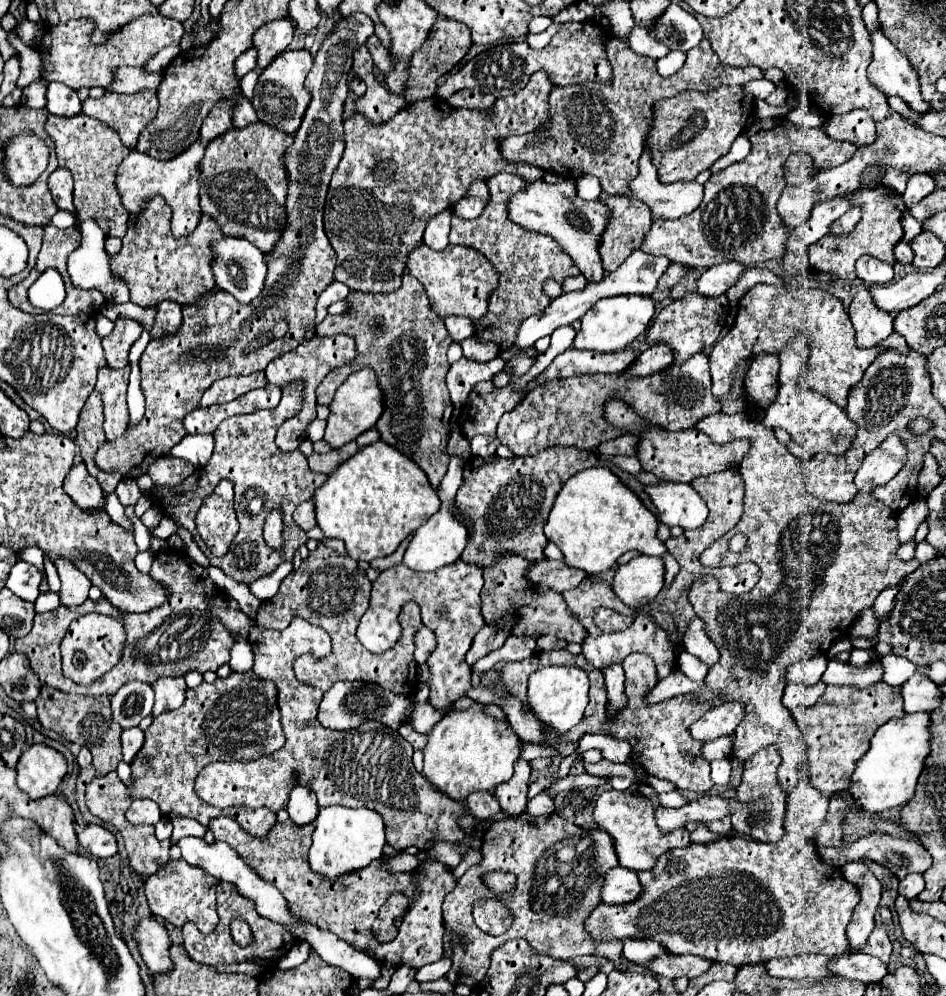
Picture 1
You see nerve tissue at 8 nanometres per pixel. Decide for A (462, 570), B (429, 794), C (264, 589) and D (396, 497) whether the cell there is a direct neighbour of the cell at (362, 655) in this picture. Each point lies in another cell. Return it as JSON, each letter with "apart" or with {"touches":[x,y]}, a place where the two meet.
{"A":{"touches":[399,623]},"B":{"touches":[306,620]},"C":{"touches":[278,587]},"D":{"touches":[352,557]}}

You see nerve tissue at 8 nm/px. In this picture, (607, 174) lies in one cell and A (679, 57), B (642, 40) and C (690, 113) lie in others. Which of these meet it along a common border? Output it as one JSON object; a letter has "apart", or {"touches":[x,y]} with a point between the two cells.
{"A":{"touches":[672,73]},"B":{"touches":[640,53]},"C":{"touches":[677,94]}}

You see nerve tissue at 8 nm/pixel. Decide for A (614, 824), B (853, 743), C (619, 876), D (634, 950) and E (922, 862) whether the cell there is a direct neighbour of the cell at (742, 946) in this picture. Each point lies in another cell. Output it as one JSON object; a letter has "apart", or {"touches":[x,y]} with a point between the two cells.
{"A":{"touches":[660,855]},"B":{"touches":[815,787]},"C":{"touches":[632,899]},"D":{"touches":[648,938]},"E":{"touches":[823,862]}}

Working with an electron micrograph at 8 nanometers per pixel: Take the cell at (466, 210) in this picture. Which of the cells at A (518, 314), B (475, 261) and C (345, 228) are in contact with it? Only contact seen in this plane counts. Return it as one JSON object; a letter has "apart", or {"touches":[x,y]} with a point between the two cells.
{"A":{"touches":[483,210]},"B":"apart","C":{"touches":[467,191]}}

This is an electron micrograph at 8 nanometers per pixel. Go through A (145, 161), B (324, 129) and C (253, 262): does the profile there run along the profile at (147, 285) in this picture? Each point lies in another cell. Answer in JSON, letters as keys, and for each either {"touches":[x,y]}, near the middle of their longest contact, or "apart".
{"A":{"touches":[170,217]},"B":{"touches":[199,296]},"C":{"touches":[212,259]}}

